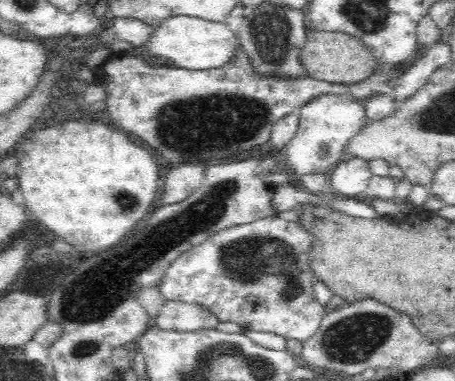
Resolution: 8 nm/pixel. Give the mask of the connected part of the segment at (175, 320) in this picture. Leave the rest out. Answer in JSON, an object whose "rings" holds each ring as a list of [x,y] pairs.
{"rings":[[[167,301],[152,324],[173,332],[199,332],[216,329],[219,322],[220,320],[205,307]]]}

